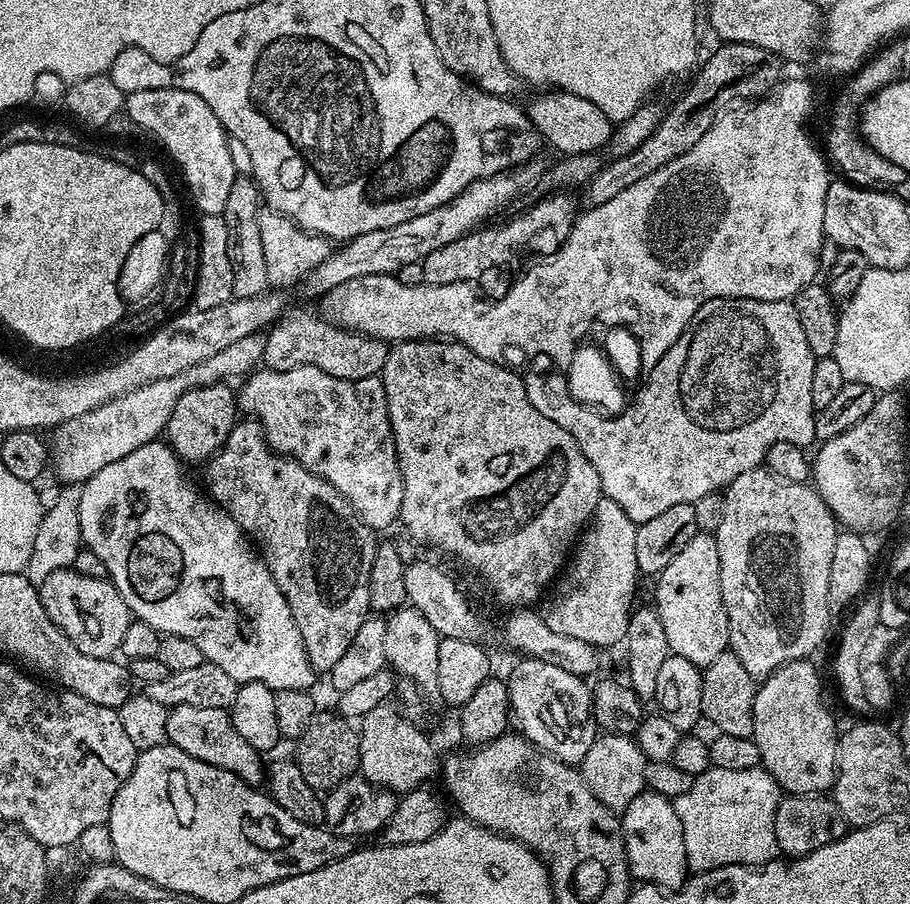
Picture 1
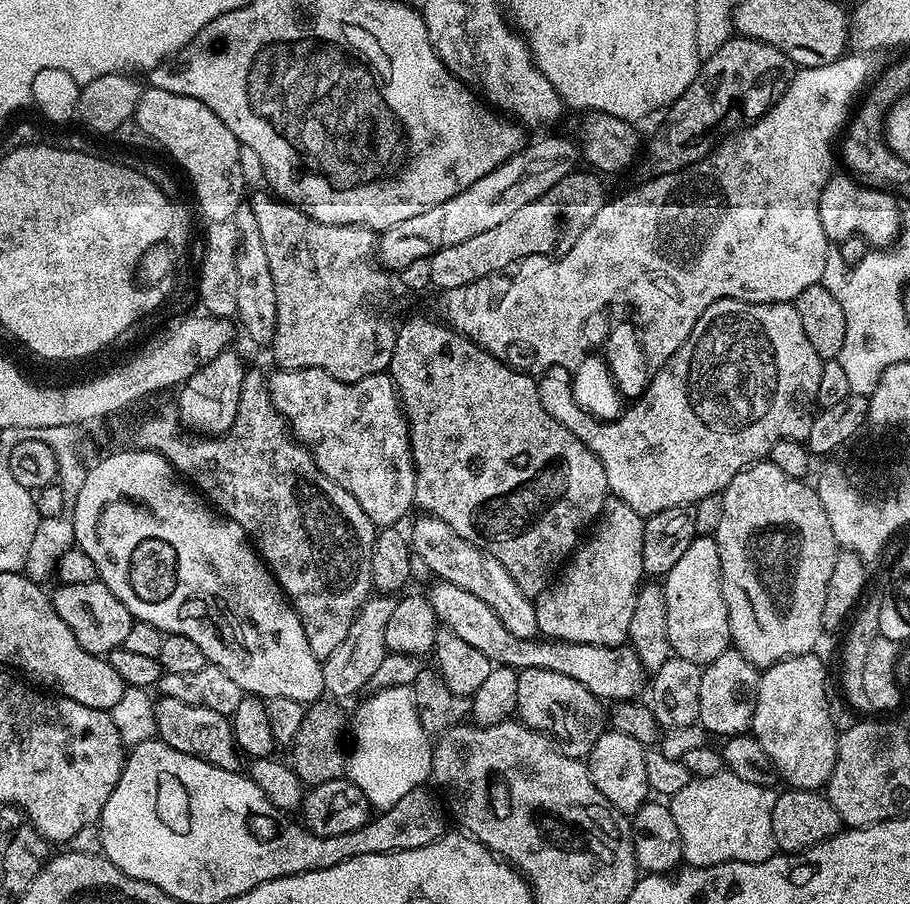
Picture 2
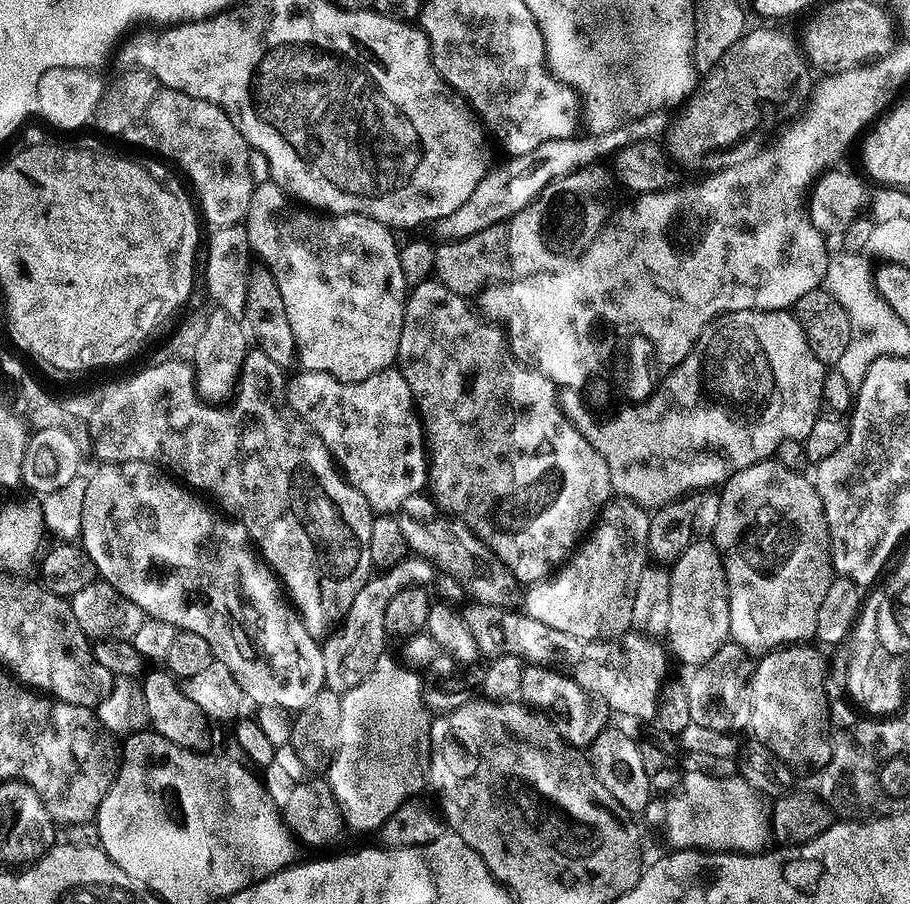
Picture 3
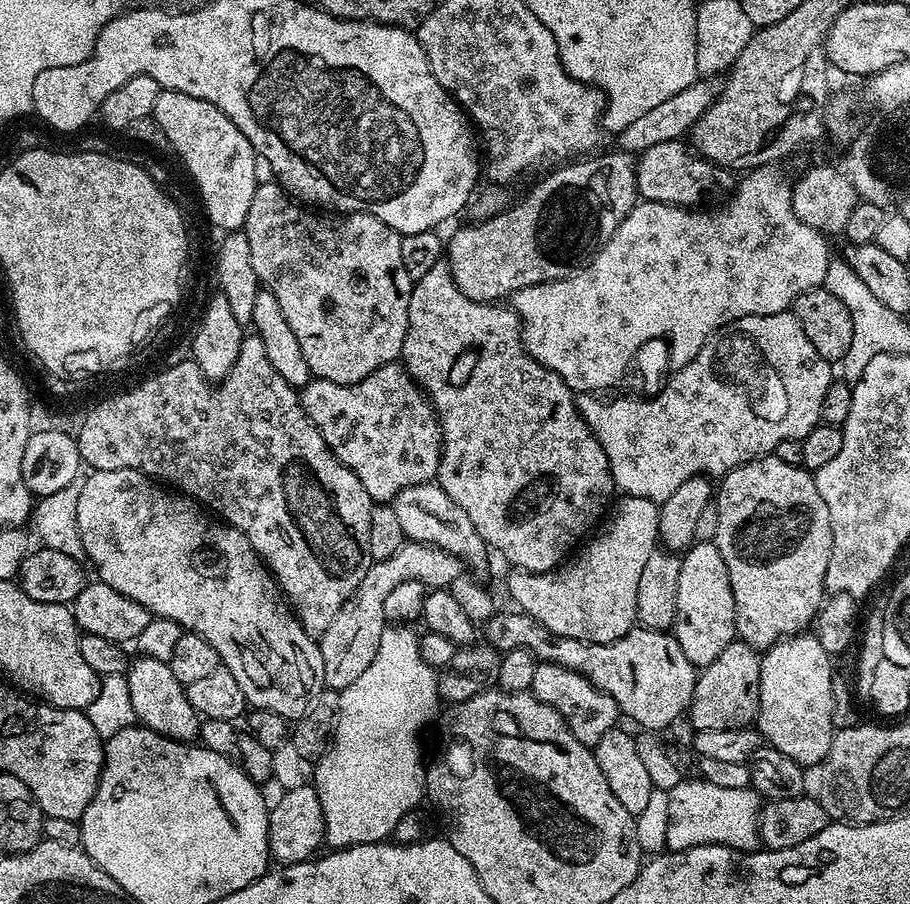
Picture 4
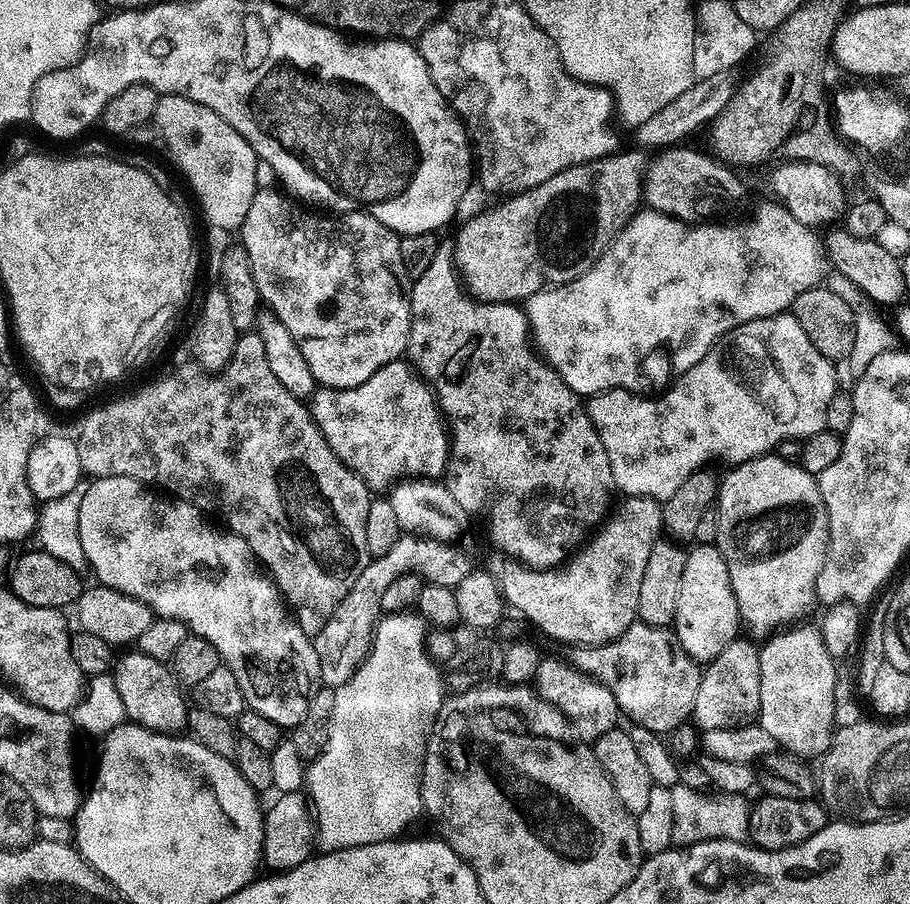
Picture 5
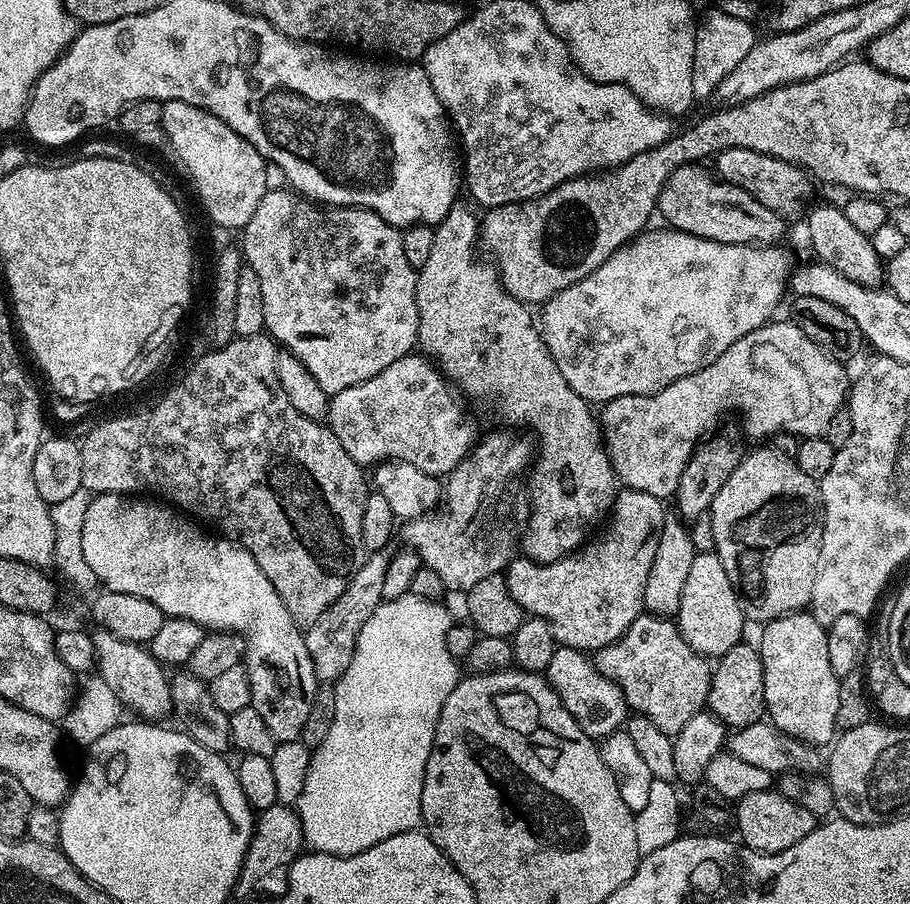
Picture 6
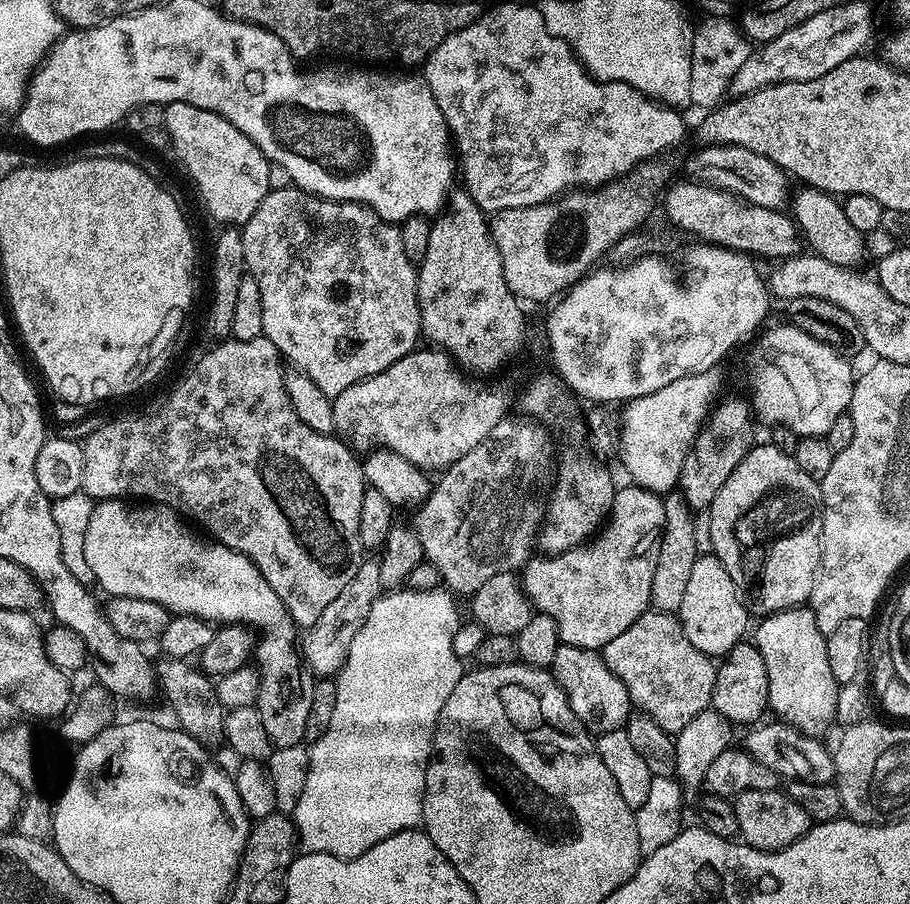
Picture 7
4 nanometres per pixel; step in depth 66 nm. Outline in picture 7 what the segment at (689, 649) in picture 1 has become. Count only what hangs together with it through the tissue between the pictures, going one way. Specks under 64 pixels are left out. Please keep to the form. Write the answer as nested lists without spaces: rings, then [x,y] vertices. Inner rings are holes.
[[[714,554],[697,555],[678,613],[686,638],[690,638],[690,642],[694,642],[694,646],[698,646],[702,654],[723,658],[734,645],[745,639],[748,616],[750,617],[750,612],[742,599],[742,593],[736,587],[734,578],[726,574],[726,566],[722,566],[722,562]]]

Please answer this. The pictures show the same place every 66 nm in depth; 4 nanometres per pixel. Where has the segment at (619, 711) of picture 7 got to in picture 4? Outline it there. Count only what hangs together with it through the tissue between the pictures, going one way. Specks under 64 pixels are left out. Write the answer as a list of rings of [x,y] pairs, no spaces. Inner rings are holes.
[[[537,663],[530,691],[533,696],[546,702],[546,706],[560,712],[561,718],[566,721],[569,730],[578,742],[595,746],[602,738],[602,734],[617,727],[618,709],[614,698],[610,698],[605,692],[599,692],[584,676],[579,676],[574,670],[557,664]]]

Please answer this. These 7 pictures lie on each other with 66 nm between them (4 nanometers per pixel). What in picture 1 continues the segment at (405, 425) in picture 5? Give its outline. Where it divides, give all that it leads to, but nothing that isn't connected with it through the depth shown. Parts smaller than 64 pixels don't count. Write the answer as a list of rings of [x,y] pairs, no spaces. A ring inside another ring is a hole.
[[[298,366],[294,370],[282,370],[281,372],[273,372],[271,370],[256,370],[251,373],[243,381],[244,384],[238,388],[238,404],[241,409],[244,408],[249,417],[260,421],[264,426],[264,436],[268,439],[268,445],[275,452],[282,456],[290,456],[297,460],[302,466],[306,466],[315,472],[317,476],[324,477],[326,482],[330,482],[330,486],[334,486],[334,490],[338,490],[338,494],[342,494],[342,498],[346,498],[346,502],[350,502],[350,506],[359,516],[362,517],[365,524],[373,530],[381,530],[380,528],[388,528],[394,525],[400,519],[400,511],[402,510],[402,490],[404,483],[402,482],[402,474],[400,473],[400,463],[398,462],[398,454],[396,453],[396,443],[392,437],[392,426],[388,417],[388,403],[386,402],[386,390],[384,382],[380,376],[371,376],[370,378],[362,378],[361,380],[343,380],[342,378],[334,378],[330,374],[326,374],[326,370],[318,370],[314,366]]]

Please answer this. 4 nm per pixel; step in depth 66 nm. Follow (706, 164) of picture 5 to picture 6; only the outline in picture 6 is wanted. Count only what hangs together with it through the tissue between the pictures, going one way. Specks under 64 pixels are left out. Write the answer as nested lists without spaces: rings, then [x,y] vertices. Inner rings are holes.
[[[690,163],[670,174],[670,178],[662,186],[658,201],[659,215],[664,215],[663,223],[667,227],[727,244],[776,246],[783,241],[780,239],[784,236],[785,217],[762,206],[762,202],[758,202],[746,190],[709,172],[704,166]]]

